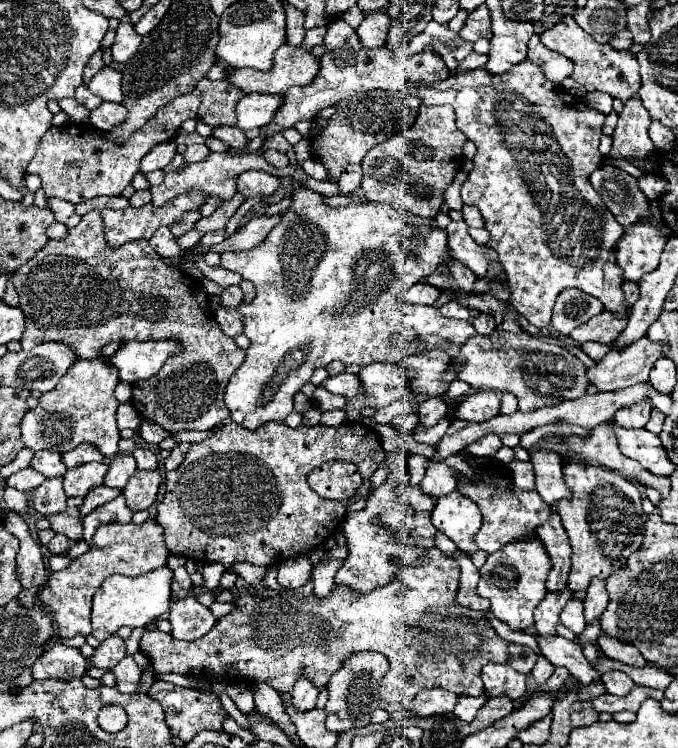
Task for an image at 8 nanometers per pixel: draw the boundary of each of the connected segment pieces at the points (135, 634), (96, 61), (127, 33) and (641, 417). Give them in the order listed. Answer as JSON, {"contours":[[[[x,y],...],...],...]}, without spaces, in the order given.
{"contours":[[[[150,624],[132,630],[130,637],[125,641],[127,656],[132,656],[139,651],[139,641],[143,634],[143,630],[149,628],[149,626]]],[[[97,50],[97,52],[89,58],[89,62],[87,62],[87,66],[85,66],[85,72],[83,72],[83,82],[91,80],[91,76],[95,76],[95,74],[103,68],[103,60],[101,60],[101,56],[103,56],[103,52]]],[[[125,14],[119,22],[119,28],[117,28],[117,38],[111,46],[113,50],[113,58],[117,62],[127,62],[139,48],[141,44],[141,36],[135,32],[131,20],[129,20],[129,14]]],[[[643,400],[643,402],[635,402],[631,406],[625,406],[621,410],[615,412],[613,420],[621,426],[621,428],[643,428],[649,420],[649,414],[651,414],[653,406],[651,402]]]]}

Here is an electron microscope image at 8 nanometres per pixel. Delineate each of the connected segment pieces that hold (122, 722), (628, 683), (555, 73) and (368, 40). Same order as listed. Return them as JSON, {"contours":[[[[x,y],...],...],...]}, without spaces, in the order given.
{"contours":[[[[105,706],[97,714],[97,722],[105,732],[119,732],[127,726],[127,712],[121,706]]],[[[607,672],[601,676],[601,680],[607,686],[607,692],[615,694],[615,696],[627,696],[631,692],[631,688],[635,686],[635,682],[623,672]]],[[[533,34],[533,38],[531,38],[527,58],[529,58],[533,64],[537,64],[537,66],[543,70],[545,78],[547,78],[549,82],[553,82],[553,84],[559,84],[563,78],[567,78],[567,76],[571,74],[571,68],[573,68],[571,60],[567,60],[565,56],[559,56],[557,52],[545,48],[545,46],[539,42],[539,36],[537,36],[537,34]]],[[[371,12],[357,28],[357,36],[365,48],[385,46],[389,30],[389,16],[385,12]]]]}

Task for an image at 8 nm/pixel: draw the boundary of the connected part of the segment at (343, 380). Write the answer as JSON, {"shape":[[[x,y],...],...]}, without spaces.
{"shape":[[[343,372],[343,374],[327,378],[323,382],[323,388],[327,388],[333,394],[347,396],[347,398],[351,398],[351,396],[363,396],[363,384],[361,384],[359,376],[349,374],[349,372]]]}

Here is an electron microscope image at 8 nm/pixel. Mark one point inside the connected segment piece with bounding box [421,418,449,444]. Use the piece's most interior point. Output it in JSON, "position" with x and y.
{"position":[432,435]}

